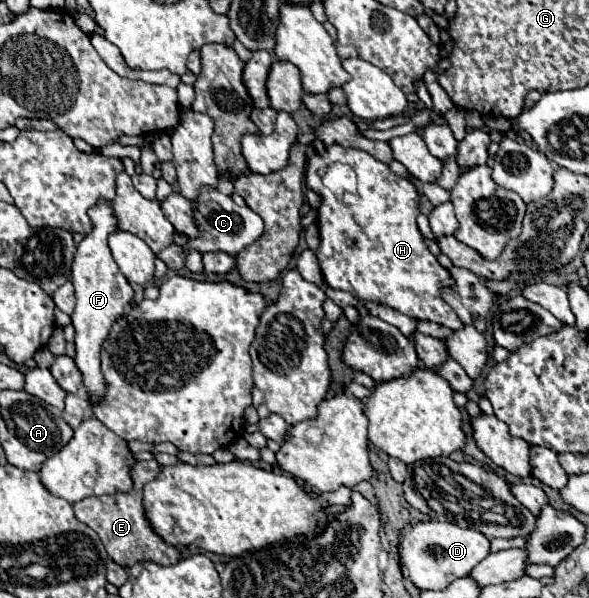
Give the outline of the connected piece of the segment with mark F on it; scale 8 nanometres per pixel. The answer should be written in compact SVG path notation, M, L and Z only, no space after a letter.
M100 199L94 207L88 209L92 231L82 237L78 243L78 251L74 255L72 263L72 285L76 291L76 309L72 313L72 323L76 327L76 363L82 371L82 385L86 387L88 395L102 397L102 391L106 389L102 371L100 371L100 347L106 335L110 333L110 327L116 319L122 317L126 305L132 301L134 291L126 277L120 273L116 261L112 259L112 253L108 249L108 237L110 233L118 231L118 219L112 209L112 203Z

